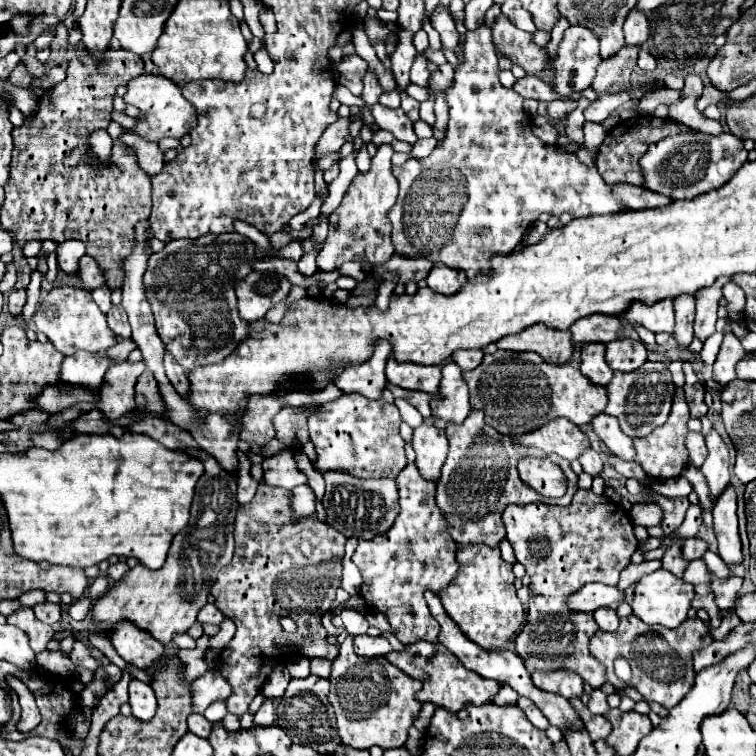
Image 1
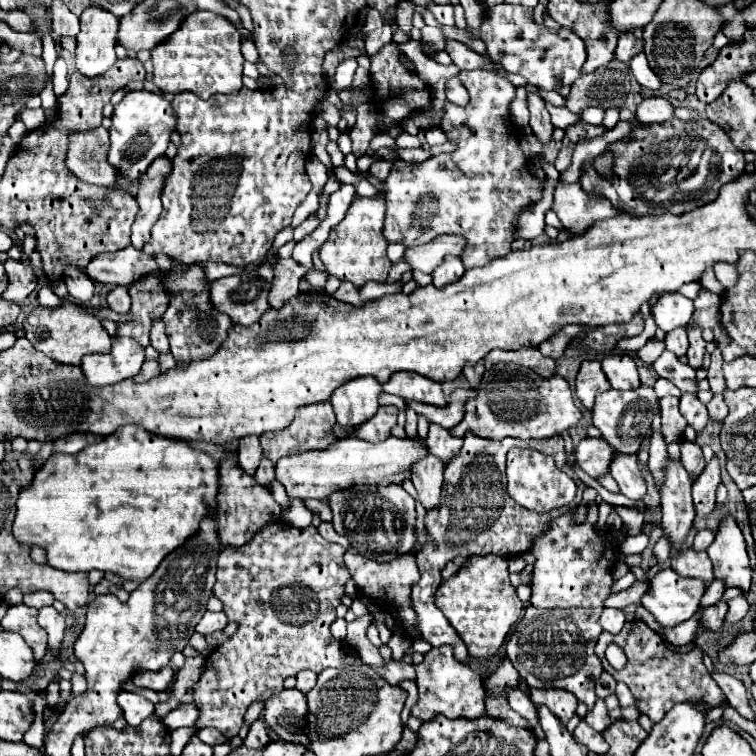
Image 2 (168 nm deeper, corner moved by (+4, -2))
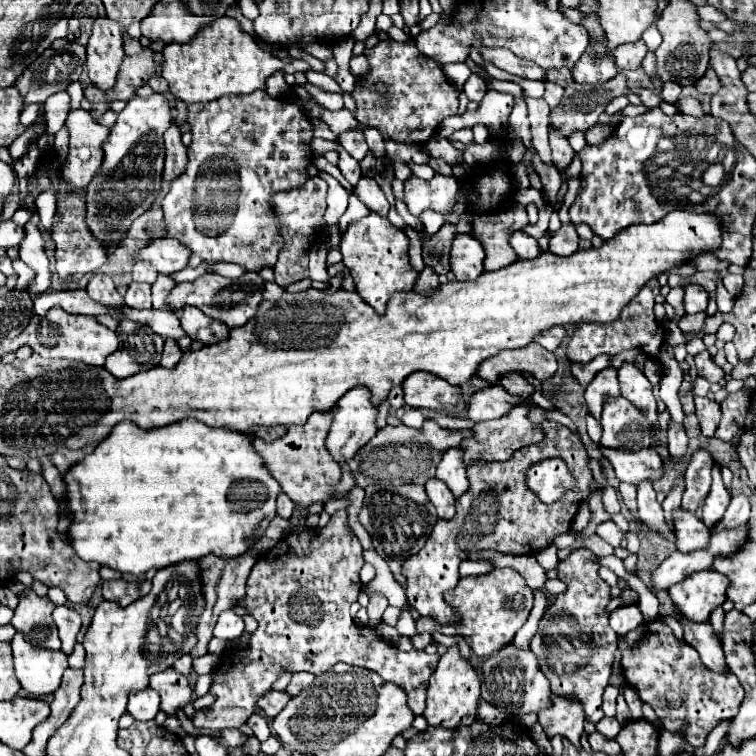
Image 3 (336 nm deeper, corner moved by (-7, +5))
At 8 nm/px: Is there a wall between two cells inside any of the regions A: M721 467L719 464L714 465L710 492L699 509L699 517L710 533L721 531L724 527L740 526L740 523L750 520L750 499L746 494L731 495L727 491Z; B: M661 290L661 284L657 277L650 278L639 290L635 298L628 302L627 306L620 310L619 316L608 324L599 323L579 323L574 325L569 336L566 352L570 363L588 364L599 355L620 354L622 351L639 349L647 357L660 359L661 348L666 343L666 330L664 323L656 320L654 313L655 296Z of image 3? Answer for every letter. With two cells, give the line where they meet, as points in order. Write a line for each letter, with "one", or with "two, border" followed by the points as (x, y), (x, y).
A: two, border (732, 495), (721, 520), (710, 529)
B: one

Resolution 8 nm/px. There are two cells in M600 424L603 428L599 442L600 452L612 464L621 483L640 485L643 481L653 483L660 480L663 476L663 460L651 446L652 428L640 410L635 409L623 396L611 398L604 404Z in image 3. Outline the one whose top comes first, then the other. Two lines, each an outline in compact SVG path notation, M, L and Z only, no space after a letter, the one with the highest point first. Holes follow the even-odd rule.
M623 396L607 400L603 407L600 424L603 433L599 446L603 449L639 451L650 447L653 442L652 428L648 425L647 418Z
M652 446L639 450L603 449L600 452L612 464L621 483L640 485L643 481L660 480L663 476L663 460Z

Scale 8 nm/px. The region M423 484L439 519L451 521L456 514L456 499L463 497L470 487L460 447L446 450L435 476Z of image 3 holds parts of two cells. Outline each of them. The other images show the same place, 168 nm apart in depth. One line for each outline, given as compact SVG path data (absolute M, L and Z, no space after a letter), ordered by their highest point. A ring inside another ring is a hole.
M460 447L449 448L443 453L441 463L437 465L434 477L447 485L455 499L463 497L469 491L470 485L466 469L464 469Z
M433 477L423 483L427 497L436 508L439 519L442 521L451 521L456 514L456 499L452 497L451 490L448 489L444 482Z

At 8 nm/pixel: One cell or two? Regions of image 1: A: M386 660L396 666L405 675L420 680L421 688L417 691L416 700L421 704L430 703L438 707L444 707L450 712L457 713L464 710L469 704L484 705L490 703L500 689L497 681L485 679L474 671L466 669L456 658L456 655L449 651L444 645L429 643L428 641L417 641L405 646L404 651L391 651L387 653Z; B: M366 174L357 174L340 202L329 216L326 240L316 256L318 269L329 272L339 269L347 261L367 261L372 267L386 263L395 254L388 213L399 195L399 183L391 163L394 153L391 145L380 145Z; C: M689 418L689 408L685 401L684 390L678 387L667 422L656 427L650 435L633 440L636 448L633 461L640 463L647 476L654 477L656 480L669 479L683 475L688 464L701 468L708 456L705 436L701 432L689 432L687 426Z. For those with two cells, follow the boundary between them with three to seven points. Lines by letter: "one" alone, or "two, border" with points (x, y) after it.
A: one
B: one
C: two, border (689, 432), (684, 440), (689, 463)

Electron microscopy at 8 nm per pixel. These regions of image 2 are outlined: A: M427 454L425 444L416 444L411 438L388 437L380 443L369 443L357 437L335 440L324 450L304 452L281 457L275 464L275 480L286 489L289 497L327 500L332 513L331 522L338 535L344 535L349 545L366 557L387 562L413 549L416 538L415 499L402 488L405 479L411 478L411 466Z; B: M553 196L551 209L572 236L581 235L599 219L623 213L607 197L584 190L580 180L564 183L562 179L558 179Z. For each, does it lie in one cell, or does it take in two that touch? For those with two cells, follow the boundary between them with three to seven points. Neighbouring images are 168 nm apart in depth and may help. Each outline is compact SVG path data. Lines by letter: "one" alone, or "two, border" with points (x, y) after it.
A: two, border (401, 484), (353, 484), (336, 489), (327, 499)
B: one

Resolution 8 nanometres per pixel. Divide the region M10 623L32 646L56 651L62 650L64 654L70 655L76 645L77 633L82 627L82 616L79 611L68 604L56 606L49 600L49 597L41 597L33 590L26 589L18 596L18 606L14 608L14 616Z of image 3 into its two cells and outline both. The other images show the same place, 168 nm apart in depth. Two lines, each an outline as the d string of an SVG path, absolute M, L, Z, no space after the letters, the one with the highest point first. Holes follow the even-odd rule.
M26 589L18 596L18 606L14 608L11 626L22 633L23 638L32 646L61 650L61 639L52 616L55 607L49 597L41 597L33 590Z
M68 604L56 606L52 616L58 629L59 639L61 639L61 650L64 654L70 655L76 645L77 633L82 627L82 616L79 611Z

